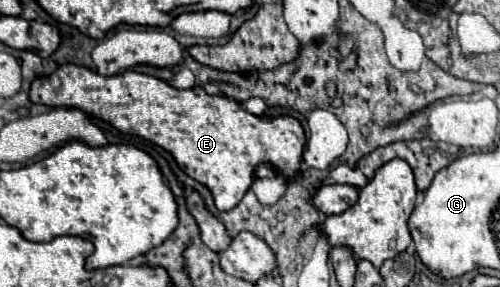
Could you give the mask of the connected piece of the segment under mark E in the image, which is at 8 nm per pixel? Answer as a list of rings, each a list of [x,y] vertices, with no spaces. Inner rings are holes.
[[[62,64],[50,76],[32,82],[30,100],[50,108],[78,108],[102,118],[122,134],[134,134],[162,146],[190,178],[212,192],[218,210],[230,210],[242,200],[260,162],[270,162],[284,172],[284,176],[292,178],[302,162],[306,144],[300,122],[290,116],[258,118],[246,112],[236,100],[208,96],[200,86],[176,90],[160,78],[134,70],[116,76],[100,76],[84,66]]]

